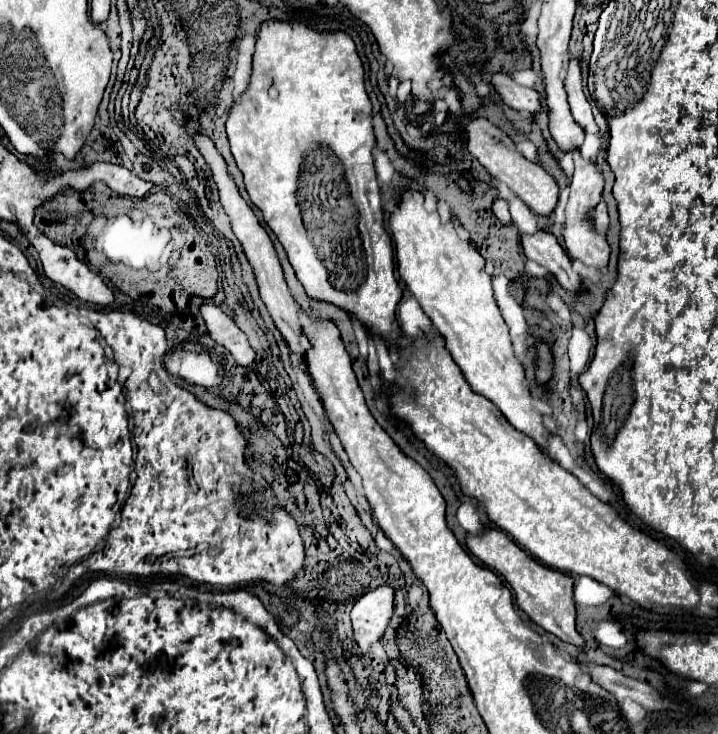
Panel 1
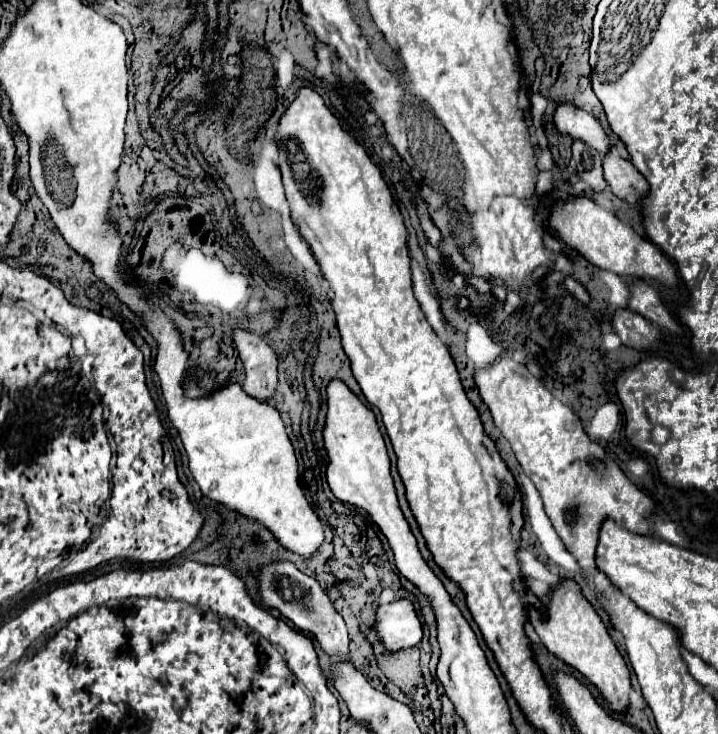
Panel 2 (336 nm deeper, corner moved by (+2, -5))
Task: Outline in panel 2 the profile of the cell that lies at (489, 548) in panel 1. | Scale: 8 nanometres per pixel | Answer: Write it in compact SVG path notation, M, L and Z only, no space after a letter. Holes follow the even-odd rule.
M565 581L561 587L555 587L551 601L545 601L549 609L549 619L543 619L537 609L529 609L531 625L539 635L541 643L565 665L579 671L589 683L593 683L607 707L613 713L627 713L629 709L629 691L631 691L631 673L617 651L607 627L603 625L601 617L595 613L591 603L581 595L575 581Z

